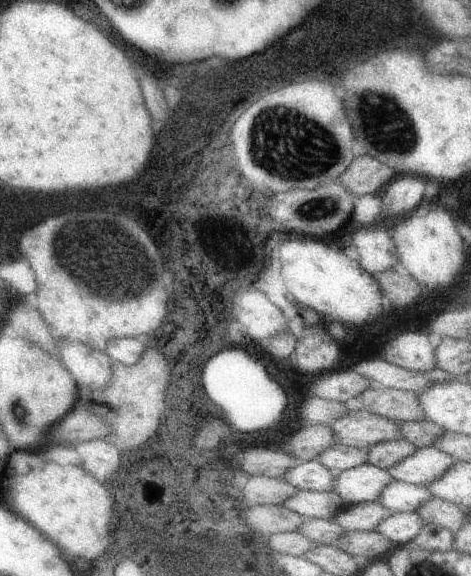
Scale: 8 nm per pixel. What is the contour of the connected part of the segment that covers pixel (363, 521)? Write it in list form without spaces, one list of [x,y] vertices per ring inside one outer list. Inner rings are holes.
[[[359,503],[349,505],[347,509],[339,511],[333,521],[339,523],[347,533],[373,533],[381,521],[391,517],[395,511],[383,507],[381,503]]]

